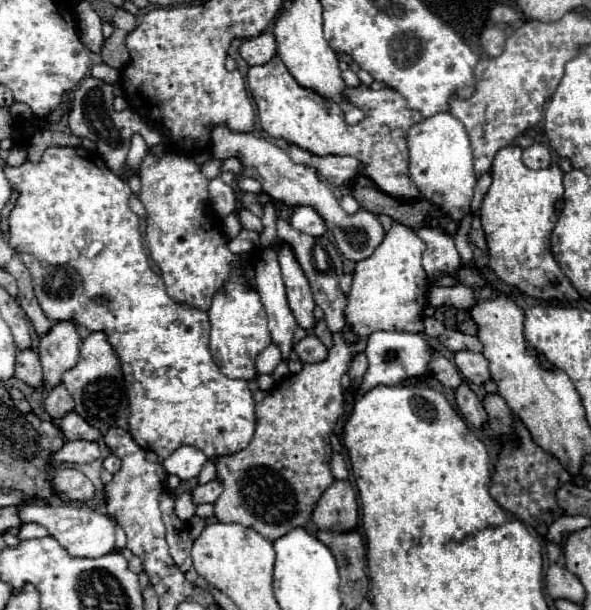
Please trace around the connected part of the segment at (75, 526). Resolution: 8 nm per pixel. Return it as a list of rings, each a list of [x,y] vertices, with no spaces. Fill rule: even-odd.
[[[26,504],[26,506],[18,506],[18,514],[24,524],[36,522],[36,524],[44,526],[48,530],[48,534],[52,538],[56,538],[60,542],[60,546],[64,546],[68,550],[68,554],[72,554],[74,558],[100,558],[104,554],[110,554],[116,548],[112,520],[104,512],[98,512],[94,508],[88,508],[88,506],[78,508],[72,504],[68,504],[68,506]]]

